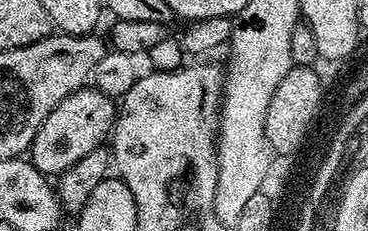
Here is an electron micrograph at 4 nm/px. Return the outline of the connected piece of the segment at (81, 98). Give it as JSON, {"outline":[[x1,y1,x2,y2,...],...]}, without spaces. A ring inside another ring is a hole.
{"outline":[[93,85,84,86,64,97,64,101,60,101,60,105,56,105,56,109,44,117,44,125,40,125,36,133,28,158,43,175,57,177,76,165,80,157,88,157,88,153,107,142,108,136,113,132,115,118,115,100]]}

